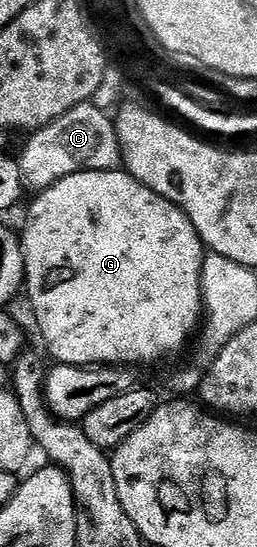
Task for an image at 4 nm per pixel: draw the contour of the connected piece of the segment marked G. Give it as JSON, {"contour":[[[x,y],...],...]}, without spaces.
{"contour":[[[87,170],[80,176],[67,177],[59,181],[58,184],[50,186],[42,190],[38,194],[39,197],[31,205],[31,210],[27,213],[27,226],[21,229],[21,240],[23,243],[23,254],[25,255],[25,297],[31,300],[31,309],[35,312],[35,321],[39,324],[39,333],[43,336],[43,341],[47,345],[51,345],[51,349],[55,353],[59,353],[57,357],[60,365],[86,365],[88,367],[135,367],[138,361],[157,361],[161,357],[167,357],[170,353],[175,353],[183,344],[186,343],[187,337],[192,337],[197,331],[197,322],[204,316],[203,308],[203,292],[201,291],[201,267],[203,266],[203,258],[205,256],[205,246],[202,241],[197,239],[195,228],[191,226],[187,218],[182,216],[178,209],[174,208],[169,201],[164,201],[161,195],[148,191],[144,185],[139,184],[139,180],[130,175],[122,175],[117,177],[116,170]]]}

